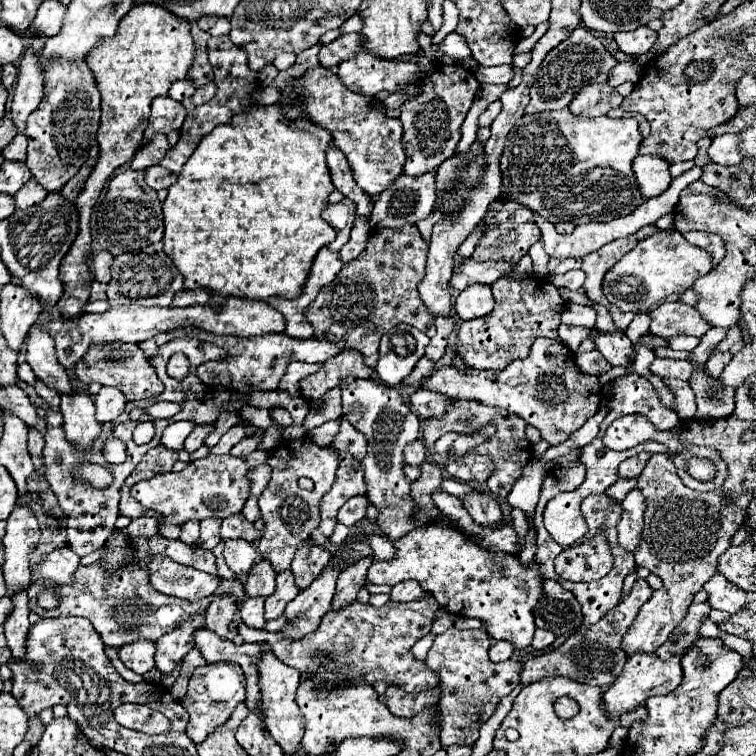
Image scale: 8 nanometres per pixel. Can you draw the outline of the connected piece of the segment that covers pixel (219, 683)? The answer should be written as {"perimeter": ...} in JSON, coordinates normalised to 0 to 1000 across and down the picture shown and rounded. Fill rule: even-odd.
{"perimeter":[[[283,877],[283,880],[262,882],[251,896],[246,922],[238,927],[243,933],[243,938],[251,943],[251,954],[246,962],[249,975],[259,985],[265,985],[278,970],[283,970],[288,962],[294,962],[304,951],[304,943],[323,927],[325,927],[325,903],[323,903],[323,890],[315,880]]]}

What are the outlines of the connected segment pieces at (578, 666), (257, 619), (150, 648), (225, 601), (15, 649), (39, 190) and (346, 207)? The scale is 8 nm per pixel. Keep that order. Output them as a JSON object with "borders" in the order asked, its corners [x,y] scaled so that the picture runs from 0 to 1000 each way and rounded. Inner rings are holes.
{"borders":[[[[841,766],[839,776],[833,779],[833,784],[820,795],[817,803],[812,803],[807,811],[802,811],[802,816],[796,816],[788,827],[780,827],[775,837],[759,837],[749,845],[749,851],[743,851],[738,858],[704,869],[693,877],[690,885],[690,903],[706,903],[714,901],[720,896],[751,896],[759,898],[765,903],[775,903],[775,906],[810,906],[817,898],[817,890],[823,888],[825,877],[828,877],[828,864],[823,864],[823,840],[828,837],[828,832],[836,827],[839,816],[844,813],[847,803],[862,790],[862,779],[857,776],[857,771],[852,766]]],[[[328,790],[317,800],[317,819],[323,821],[323,827],[328,827],[333,832],[347,832],[352,827],[352,819],[349,819],[349,790]]],[[[188,845],[156,858],[159,874],[183,893],[190,893],[198,885],[204,885],[204,864],[206,853],[201,848],[188,848]]],[[[299,787],[283,790],[283,795],[275,803],[272,829],[278,835],[283,835],[288,843],[299,843],[302,827],[307,824],[312,806],[315,806],[315,800],[310,800],[310,795],[304,795],[304,790],[299,790]]],[[[26,782],[16,790],[19,798],[19,808],[13,811],[13,816],[5,824],[8,832],[8,848],[11,856],[16,861],[16,874],[29,874],[34,866],[34,843],[37,843],[37,790],[34,782]]],[[[40,237],[34,245],[29,245],[29,250],[19,258],[21,263],[21,276],[37,276],[48,269],[53,269],[58,261],[63,258],[63,253],[45,237]]],[[[458,261],[450,269],[434,269],[434,274],[426,279],[426,287],[437,295],[437,300],[444,306],[444,316],[434,324],[437,332],[447,335],[452,329],[452,324],[460,319],[463,306],[468,300],[468,271],[463,271],[463,266],[458,266]]]]}

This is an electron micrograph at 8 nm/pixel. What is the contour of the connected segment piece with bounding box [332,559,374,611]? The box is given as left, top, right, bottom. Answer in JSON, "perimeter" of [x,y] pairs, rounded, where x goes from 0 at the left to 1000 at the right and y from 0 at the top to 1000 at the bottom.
{"perimeter":[[[479,739],[471,747],[463,747],[458,755],[450,758],[450,763],[444,769],[442,792],[439,792],[439,808],[450,808],[471,792],[474,782],[481,776],[484,755],[492,747],[492,742],[495,739]]]}

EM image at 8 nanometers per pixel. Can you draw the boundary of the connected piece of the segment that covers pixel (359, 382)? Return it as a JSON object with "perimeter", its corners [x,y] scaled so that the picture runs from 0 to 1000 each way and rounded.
{"perimeter":[[[471,501],[466,509],[452,512],[452,541],[455,554],[460,554],[487,583],[487,599],[479,607],[479,620],[487,642],[487,660],[497,668],[500,700],[524,716],[548,700],[548,687],[553,671],[542,655],[542,636],[534,628],[534,591],[553,578],[556,557],[532,530],[524,515],[516,515],[495,501]]]}

